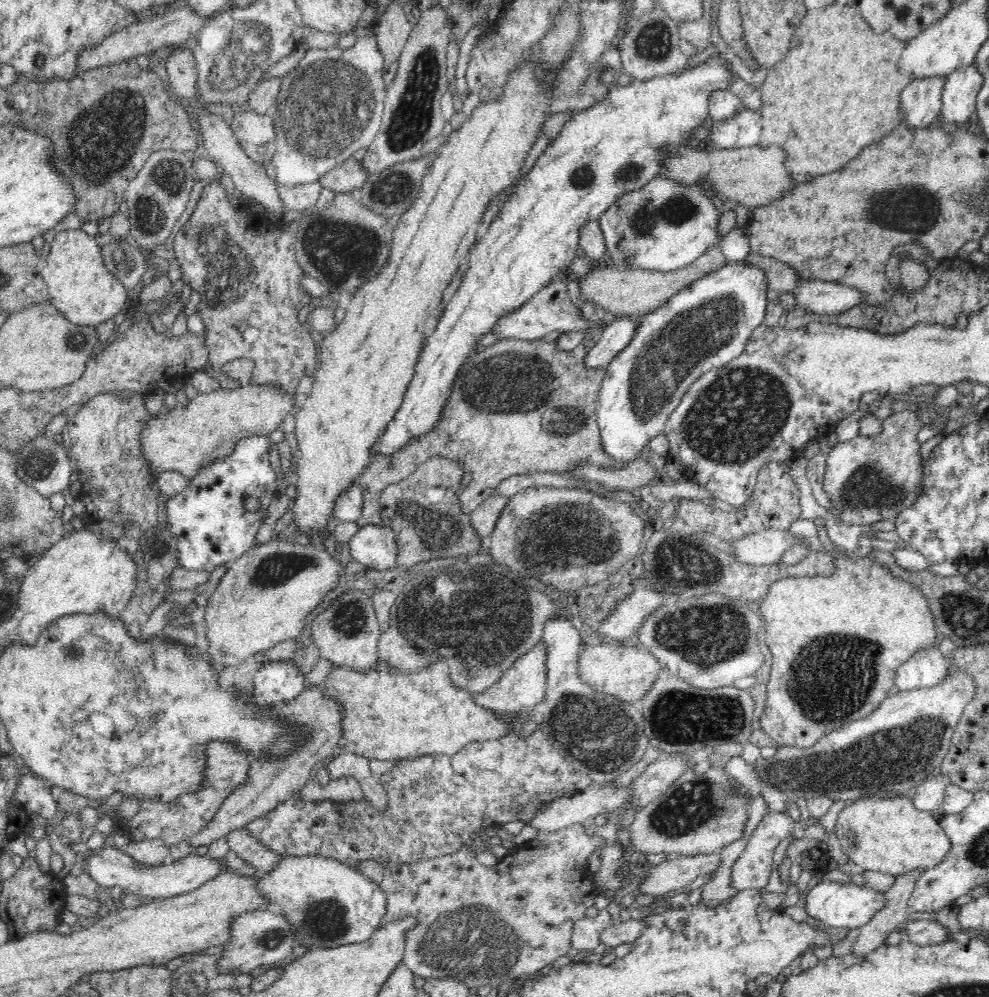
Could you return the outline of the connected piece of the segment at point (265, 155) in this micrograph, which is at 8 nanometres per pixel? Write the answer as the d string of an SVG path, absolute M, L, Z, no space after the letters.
M246 107L244 113L234 116L230 126L248 157L269 161L275 155L276 134L272 113L258 114Z

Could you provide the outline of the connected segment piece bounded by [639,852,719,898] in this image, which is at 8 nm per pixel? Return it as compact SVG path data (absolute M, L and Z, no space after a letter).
M717 852L702 855L678 855L666 859L651 869L643 870L639 889L653 897L662 896L670 890L692 884L698 876L709 878L715 874L719 866Z

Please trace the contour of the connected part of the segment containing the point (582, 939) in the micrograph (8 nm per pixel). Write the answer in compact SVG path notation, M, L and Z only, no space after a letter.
M607 909L600 910L596 918L585 917L577 921L571 936L571 948L593 952L601 944L600 934L609 928L610 924L610 915Z

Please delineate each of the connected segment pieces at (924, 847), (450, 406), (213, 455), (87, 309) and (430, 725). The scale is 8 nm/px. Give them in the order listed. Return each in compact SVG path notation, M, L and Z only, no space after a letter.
M868 796L851 801L840 811L834 831L850 861L865 870L877 870L894 877L916 868L934 869L952 848L939 821L932 817L931 812L918 810L908 796Z
M586 337L576 348L560 352L556 348L556 342L510 338L500 339L493 345L472 353L460 367L449 400L443 406L437 425L430 434L404 445L388 458L380 454L372 455L368 466L358 476L356 483L363 494L361 520L367 524L380 525L381 492L387 486L409 477L418 465L432 456L443 456L462 462L466 467L464 471L472 475L471 481L460 492L459 498L461 510L468 515L492 494L500 481L512 475L548 471L568 473L582 464L592 464L602 469L622 468L623 463L614 460L603 449L599 426L595 421L594 412L599 399L599 390L607 369L590 368L584 363L584 356L588 354L593 344L594 340Z
M241 384L236 390L220 388L208 394L199 393L196 398L189 400L187 406L179 403L173 409L163 408L156 414L150 414L146 420L141 435L142 457L156 474L164 471L176 471L190 479L198 474L200 466L214 462L216 458L226 458L232 454L236 444L244 438L268 436L279 427L280 422L293 412L293 406L301 400L294 393L289 393L276 385Z
M62 230L54 236L54 241L50 246L50 253L42 259L40 270L41 277L47 287L46 303L54 306L72 324L80 326L96 327L105 320L114 318L127 305L127 289L122 285L122 281L116 278L104 265L100 246L94 237L86 234L84 230Z
M382 660L366 672L334 666L324 683L325 698L332 698L343 707L344 746L349 752L372 759L453 755L470 742L496 740L512 731L511 724L476 704L470 691L456 688L450 680L448 666L441 662L410 673Z

